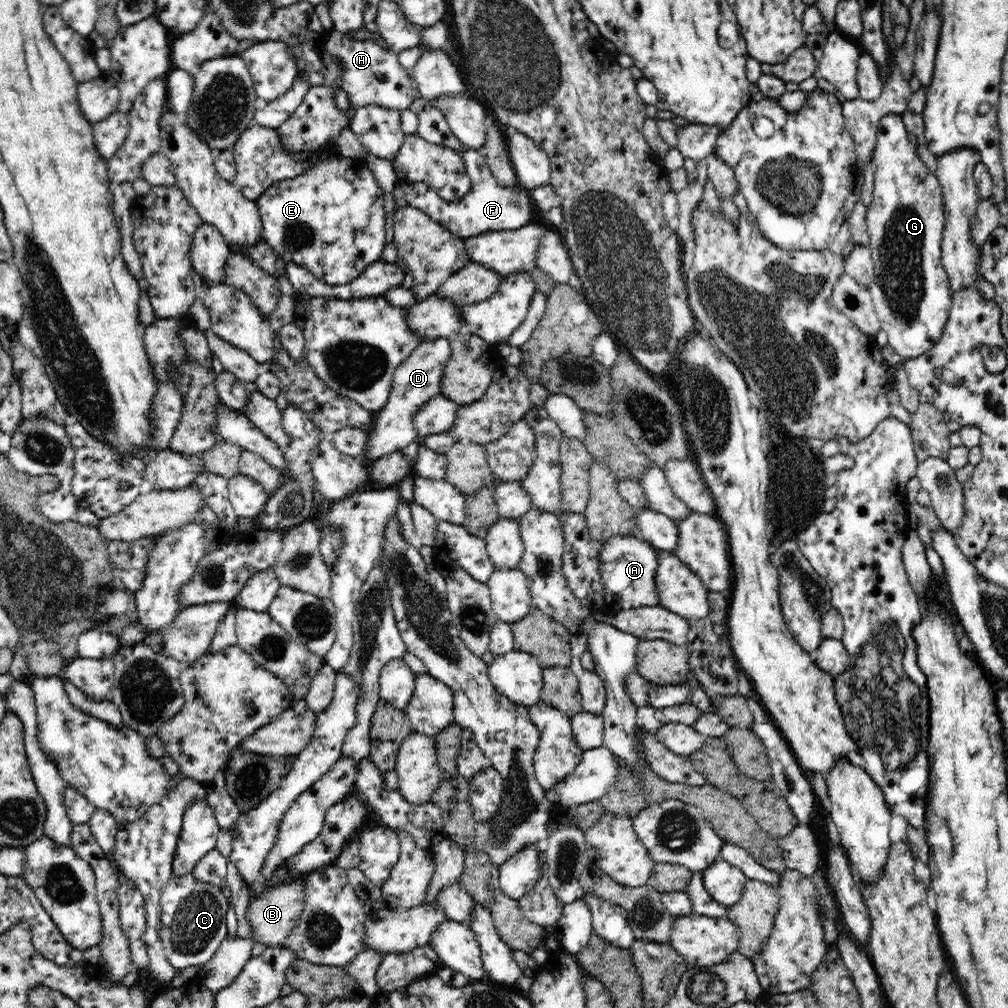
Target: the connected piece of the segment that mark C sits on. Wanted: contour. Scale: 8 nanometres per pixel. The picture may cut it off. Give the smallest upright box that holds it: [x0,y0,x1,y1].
[160,874,229,970]

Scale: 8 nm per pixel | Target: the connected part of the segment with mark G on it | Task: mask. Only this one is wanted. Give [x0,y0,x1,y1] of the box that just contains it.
[865,113,953,359]

